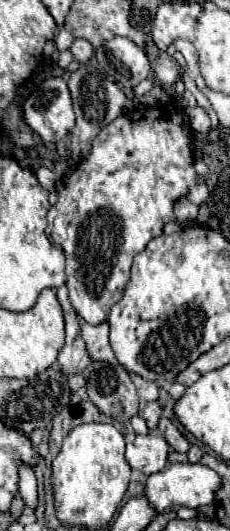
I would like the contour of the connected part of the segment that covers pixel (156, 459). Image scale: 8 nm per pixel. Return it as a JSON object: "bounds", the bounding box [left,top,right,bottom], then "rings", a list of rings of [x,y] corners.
{"bounds":[127,432,169,476],"rings":[[[157,432],[135,436],[135,440],[127,442],[127,460],[131,468],[143,472],[145,476],[161,472],[167,466],[167,454],[169,444]]]}

